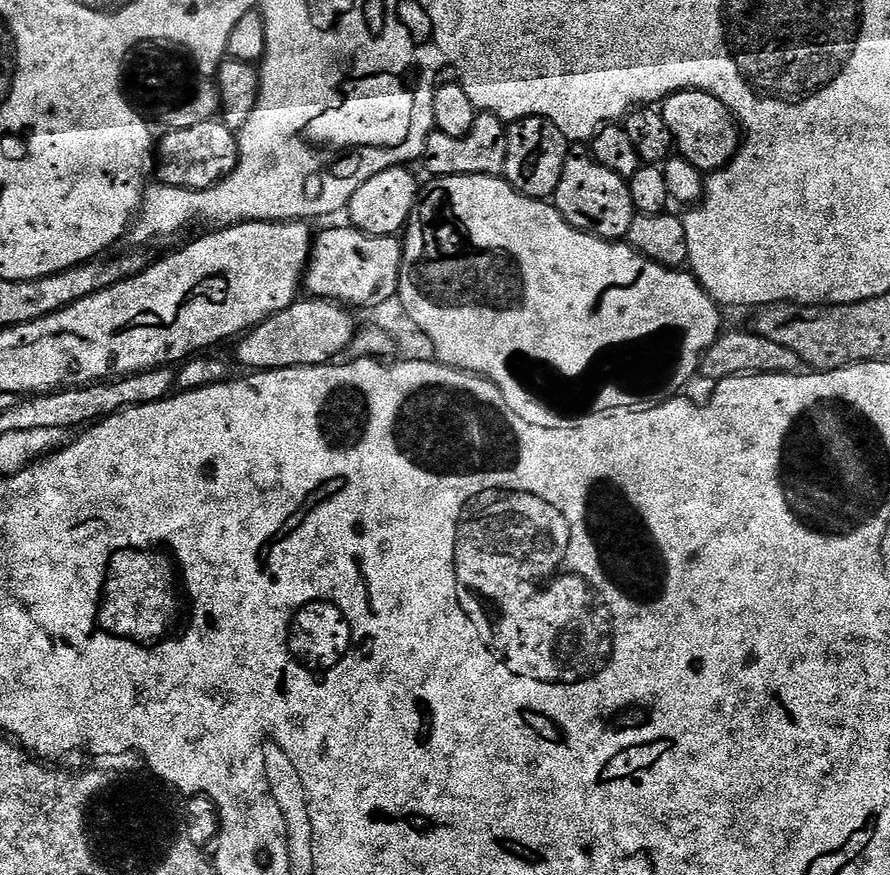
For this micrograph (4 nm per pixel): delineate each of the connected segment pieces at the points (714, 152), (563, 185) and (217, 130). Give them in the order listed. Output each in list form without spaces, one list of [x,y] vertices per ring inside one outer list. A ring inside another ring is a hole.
[[[673,92],[663,101],[662,111],[666,126],[670,126],[670,134],[675,151],[683,159],[690,161],[698,170],[711,174],[725,168],[740,151],[742,129],[731,110],[709,92]]]
[[[584,154],[584,156],[569,155],[566,166],[562,170],[562,182],[558,182],[554,207],[562,214],[562,218],[566,218],[566,222],[570,222],[570,226],[574,226],[583,232],[589,232],[591,236],[617,242],[623,241],[627,237],[632,219],[638,215],[628,189],[628,180],[614,174],[614,170],[606,170],[606,166],[598,163],[591,154]]]
[[[223,119],[207,120],[198,126],[173,128],[158,140],[158,176],[172,188],[206,190],[227,178],[240,157],[237,133],[227,128]]]

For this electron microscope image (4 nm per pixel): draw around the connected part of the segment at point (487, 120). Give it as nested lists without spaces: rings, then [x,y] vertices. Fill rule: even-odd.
[[[480,112],[474,118],[474,126],[470,126],[470,134],[462,138],[450,138],[450,134],[442,134],[433,130],[424,140],[422,164],[428,167],[429,177],[441,176],[499,176],[503,177],[506,166],[506,142],[508,130],[505,121],[494,114]]]

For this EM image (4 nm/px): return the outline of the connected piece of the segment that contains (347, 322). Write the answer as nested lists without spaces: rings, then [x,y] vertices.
[[[300,298],[286,310],[248,329],[235,341],[236,360],[247,370],[269,372],[271,368],[301,368],[335,361],[339,352],[349,351],[358,323],[345,305],[334,300]]]

